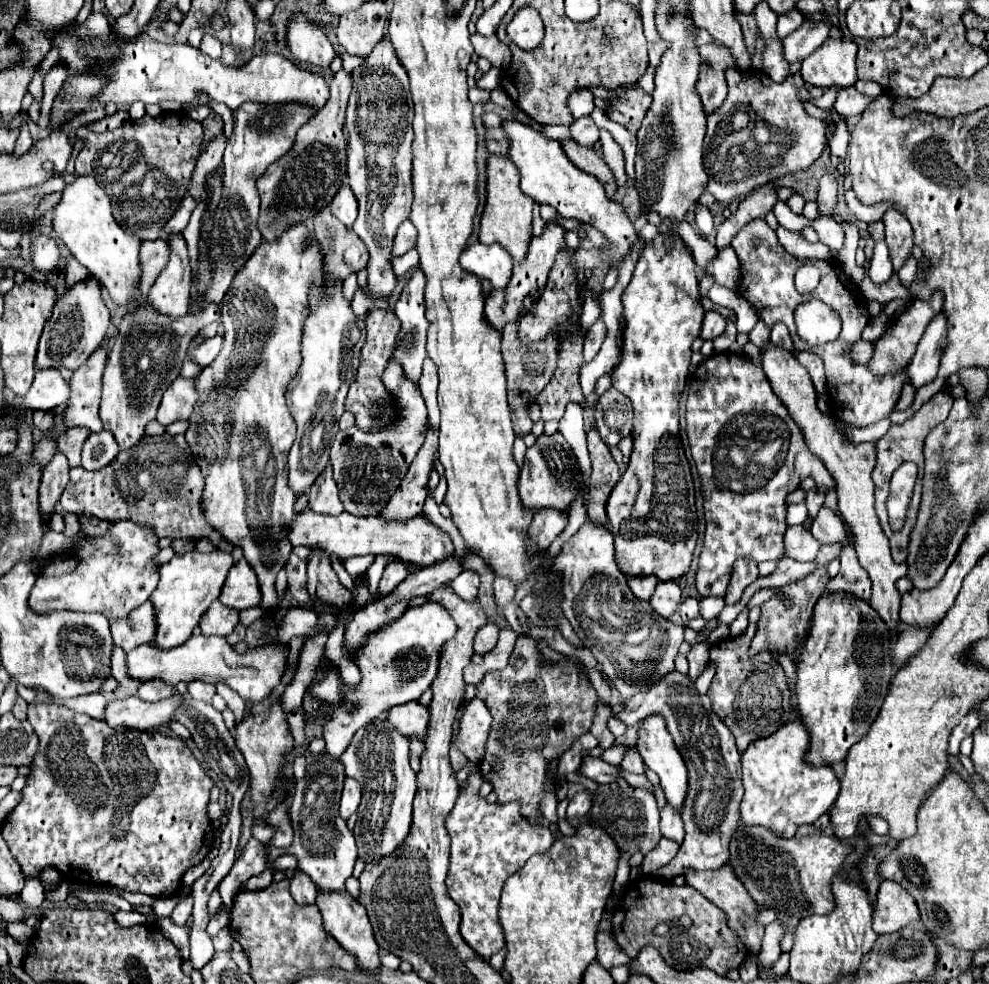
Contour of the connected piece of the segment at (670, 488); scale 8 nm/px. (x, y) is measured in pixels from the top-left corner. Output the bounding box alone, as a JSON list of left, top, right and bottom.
[607,233,705,581]

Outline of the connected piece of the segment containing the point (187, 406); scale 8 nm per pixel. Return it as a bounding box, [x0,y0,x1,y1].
[157,377,199,427]

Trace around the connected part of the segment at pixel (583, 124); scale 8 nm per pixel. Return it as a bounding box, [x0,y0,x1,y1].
[571,117,599,147]

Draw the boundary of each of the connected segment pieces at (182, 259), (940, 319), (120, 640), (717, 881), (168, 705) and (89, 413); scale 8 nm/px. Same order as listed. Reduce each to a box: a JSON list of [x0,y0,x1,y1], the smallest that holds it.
[[147,235,191,319],[907,313,947,389],[111,601,155,651],[687,865,763,953],[105,693,183,729],[65,337,111,432]]

